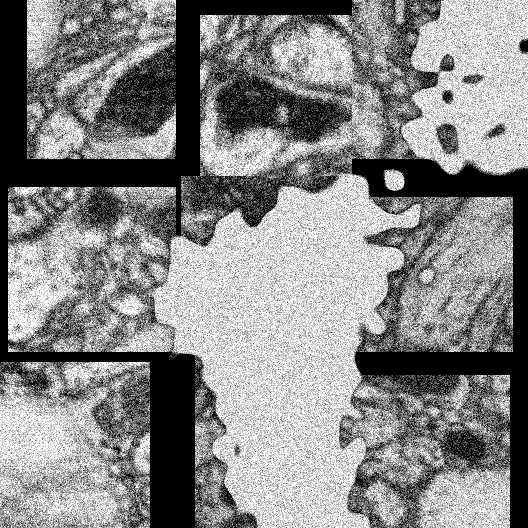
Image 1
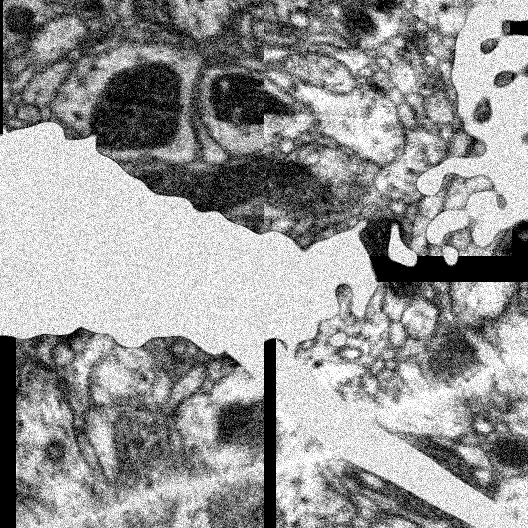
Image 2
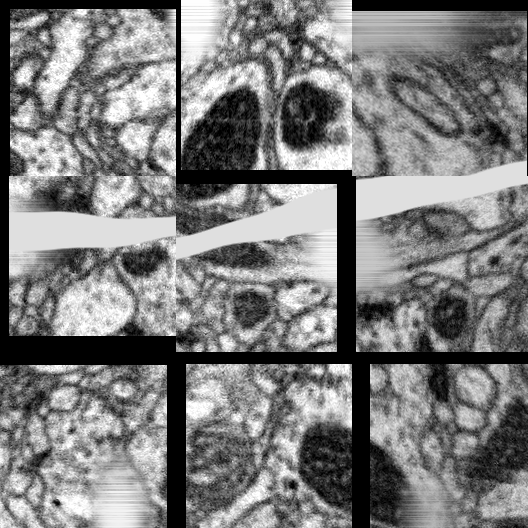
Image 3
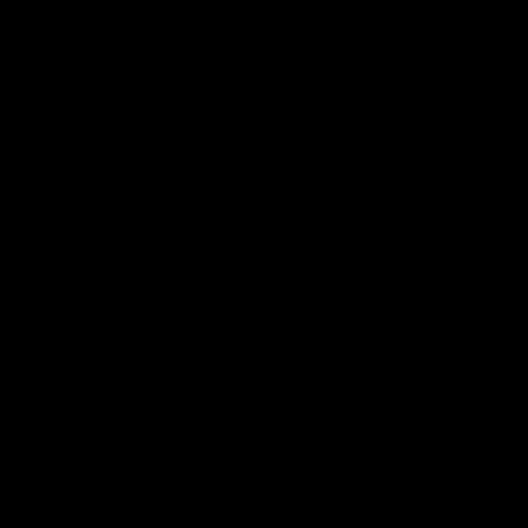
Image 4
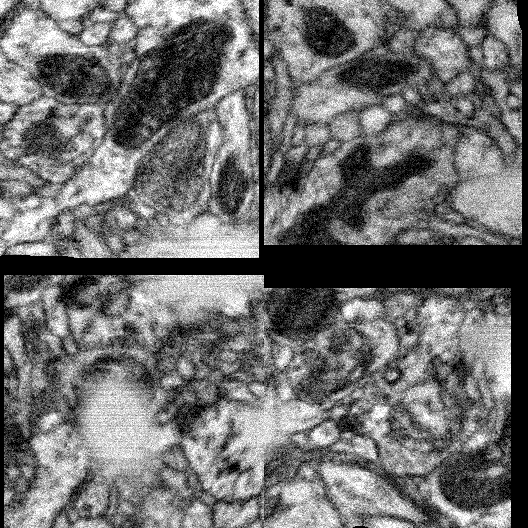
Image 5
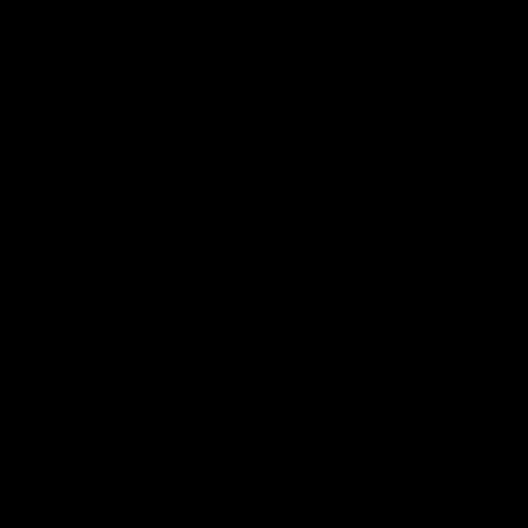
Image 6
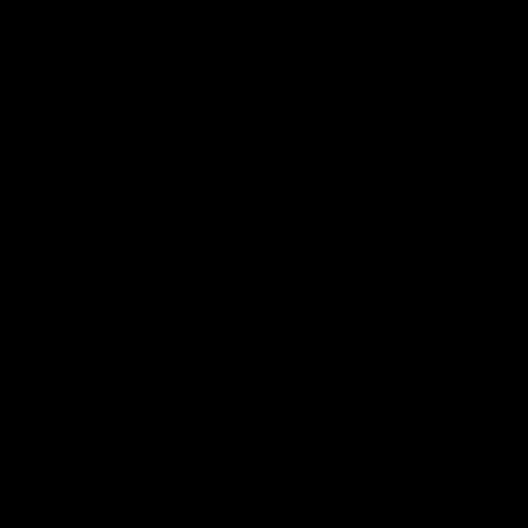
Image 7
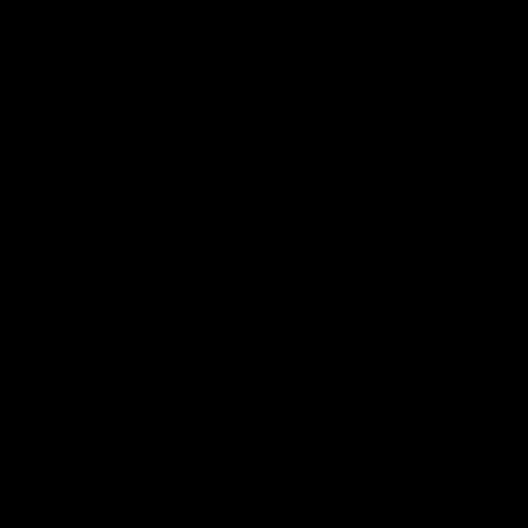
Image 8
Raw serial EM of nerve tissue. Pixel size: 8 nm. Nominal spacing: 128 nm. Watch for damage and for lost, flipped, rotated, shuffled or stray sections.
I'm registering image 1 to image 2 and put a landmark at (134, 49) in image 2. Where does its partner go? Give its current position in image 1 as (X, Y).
(143, 45)

